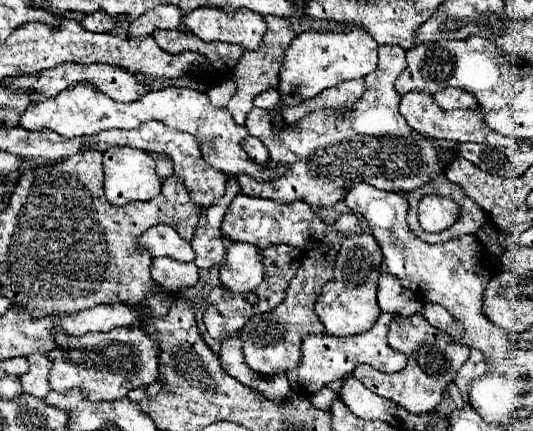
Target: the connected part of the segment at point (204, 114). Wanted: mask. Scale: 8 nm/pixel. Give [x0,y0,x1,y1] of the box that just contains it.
[19,83,285,179]

